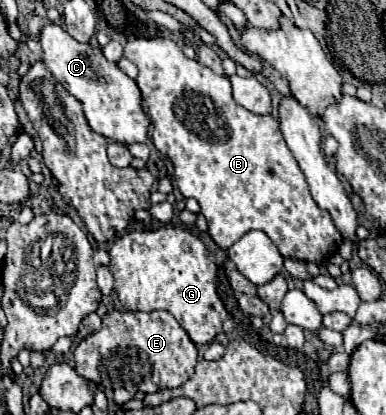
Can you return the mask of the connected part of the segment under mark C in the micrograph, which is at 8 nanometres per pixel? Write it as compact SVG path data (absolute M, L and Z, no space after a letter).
M46 23L40 35L40 43L44 49L44 65L56 77L56 81L62 83L64 89L80 101L84 117L94 133L122 145L148 141L150 115L142 107L142 93L136 81L122 73L116 63L108 61L100 47L76 41L56 23Z

